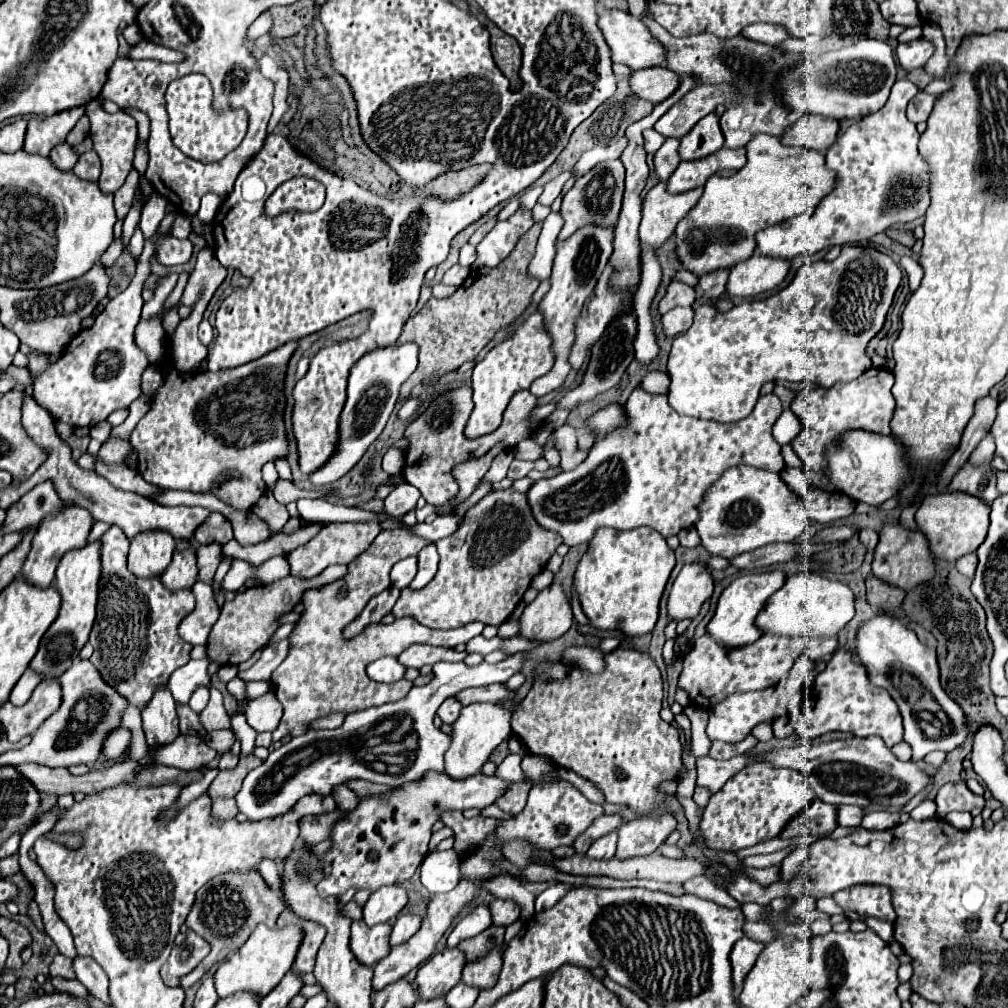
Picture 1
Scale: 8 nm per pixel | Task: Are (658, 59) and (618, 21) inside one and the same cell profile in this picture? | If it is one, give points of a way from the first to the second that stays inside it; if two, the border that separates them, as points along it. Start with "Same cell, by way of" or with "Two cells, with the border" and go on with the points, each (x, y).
Same cell, by way of (635, 39)

